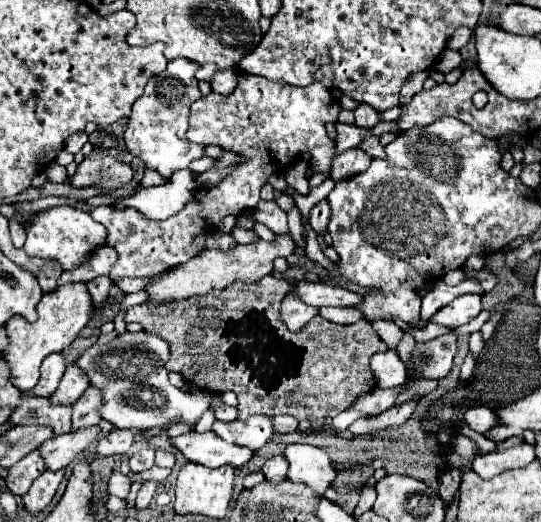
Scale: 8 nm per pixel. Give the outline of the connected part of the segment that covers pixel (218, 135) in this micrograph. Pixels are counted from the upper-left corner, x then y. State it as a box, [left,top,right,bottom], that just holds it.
[91,74,339,278]

